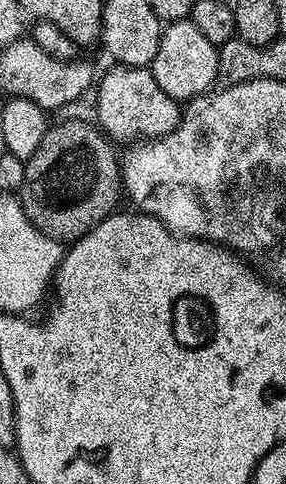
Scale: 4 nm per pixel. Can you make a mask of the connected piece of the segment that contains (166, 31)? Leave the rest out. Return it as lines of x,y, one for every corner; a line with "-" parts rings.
193,21
168,23
161,31
159,52
155,52
155,60
151,63
155,84
159,84
159,88
163,88
163,92
167,92
167,96
178,100
192,100
201,97
202,94
210,93
214,89
213,81
219,78
217,51
218,47
213,46
211,40
207,40
207,36
203,36
203,32
199,32
199,28
195,28

